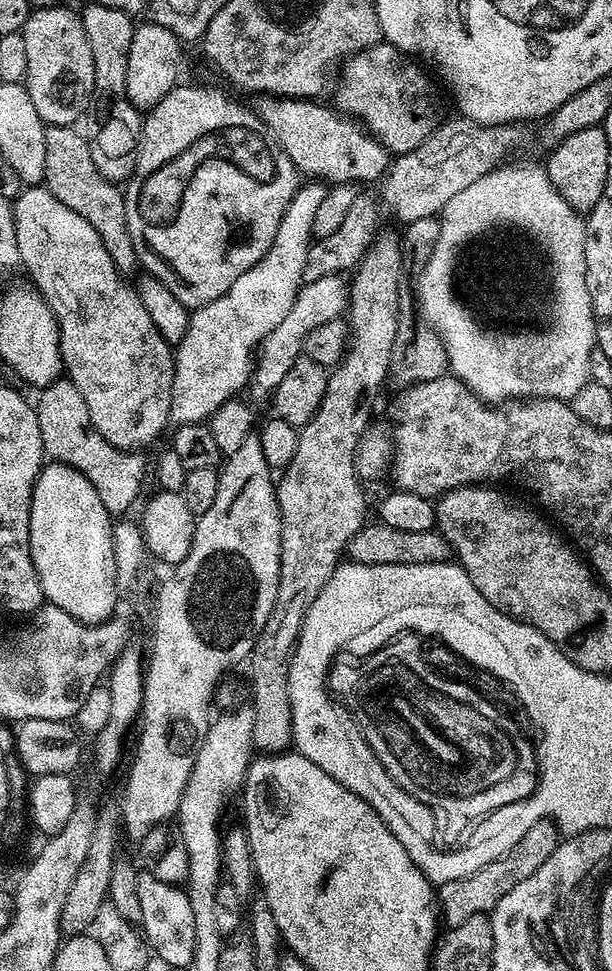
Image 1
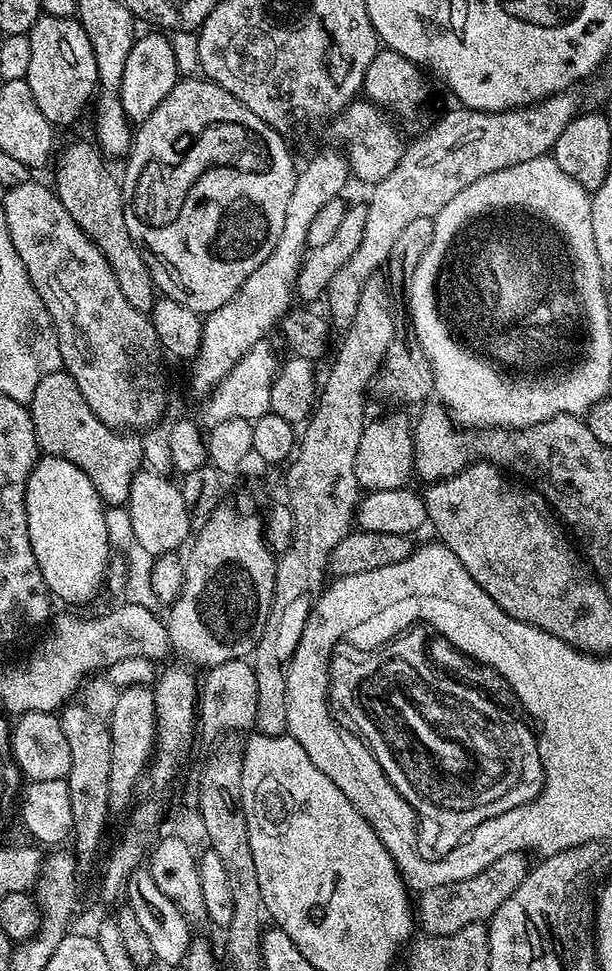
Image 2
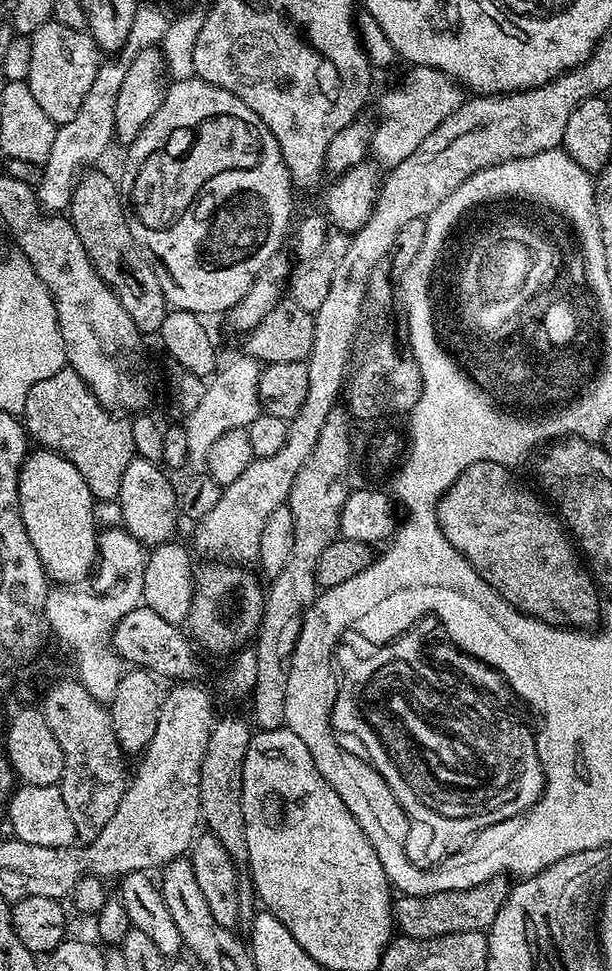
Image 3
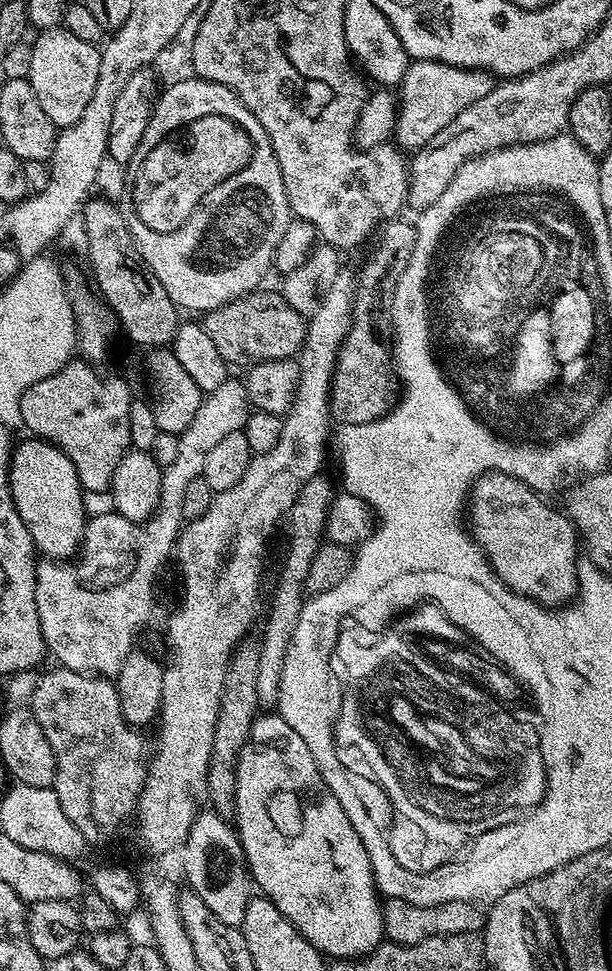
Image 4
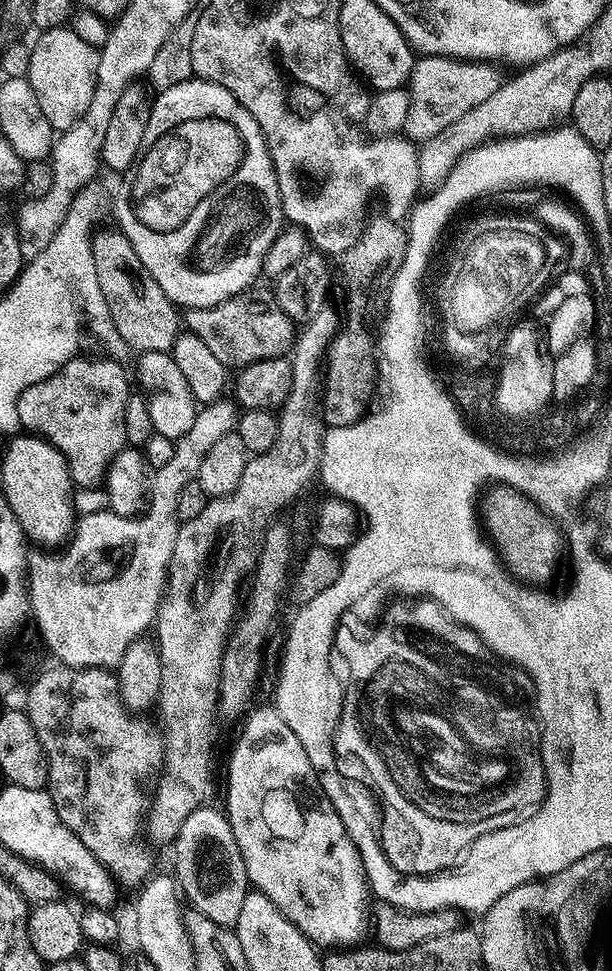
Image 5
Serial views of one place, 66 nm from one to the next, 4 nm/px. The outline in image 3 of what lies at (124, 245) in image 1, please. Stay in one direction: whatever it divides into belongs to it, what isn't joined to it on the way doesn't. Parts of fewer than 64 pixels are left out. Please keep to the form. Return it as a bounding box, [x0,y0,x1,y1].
[66,171,170,334]

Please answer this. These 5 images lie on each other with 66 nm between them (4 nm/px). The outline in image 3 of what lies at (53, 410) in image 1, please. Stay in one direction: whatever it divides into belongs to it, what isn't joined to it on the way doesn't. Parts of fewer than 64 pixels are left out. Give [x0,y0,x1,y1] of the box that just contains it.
[22,366,136,501]

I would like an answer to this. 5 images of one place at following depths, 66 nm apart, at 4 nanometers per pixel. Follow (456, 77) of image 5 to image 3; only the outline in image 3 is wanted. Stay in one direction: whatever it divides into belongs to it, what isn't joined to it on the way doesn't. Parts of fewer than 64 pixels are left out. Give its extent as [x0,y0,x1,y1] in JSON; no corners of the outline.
[370,64,466,170]

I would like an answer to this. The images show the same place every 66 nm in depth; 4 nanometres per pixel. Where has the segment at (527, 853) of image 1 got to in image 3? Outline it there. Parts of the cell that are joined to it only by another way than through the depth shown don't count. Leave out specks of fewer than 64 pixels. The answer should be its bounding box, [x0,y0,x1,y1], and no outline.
[392,874,509,940]

